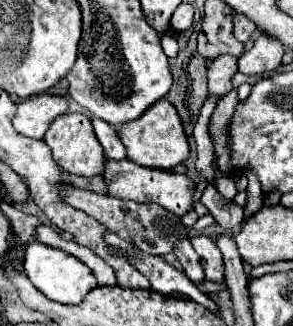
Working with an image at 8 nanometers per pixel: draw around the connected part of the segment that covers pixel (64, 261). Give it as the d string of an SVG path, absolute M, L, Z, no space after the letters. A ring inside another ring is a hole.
M30 243L26 247L24 273L28 275L32 285L40 293L44 293L48 299L58 301L58 303L68 303L68 305L80 303L84 299L84 295L98 285L92 271L84 263L80 263L76 257L72 257L60 249L54 249L50 245L44 245L44 243Z

